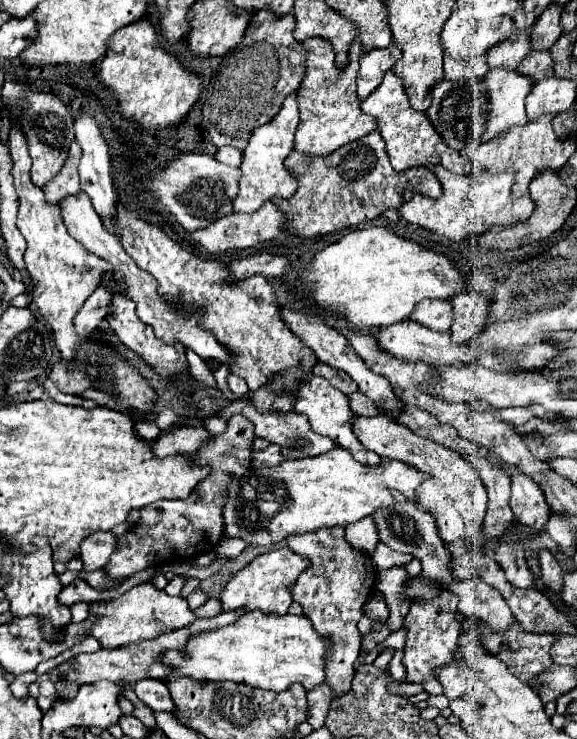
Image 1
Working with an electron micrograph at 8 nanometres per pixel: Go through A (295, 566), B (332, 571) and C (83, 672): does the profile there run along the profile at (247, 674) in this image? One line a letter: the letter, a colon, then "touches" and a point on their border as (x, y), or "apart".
A: touches (264, 613)
B: touches (321, 637)
C: touches (193, 635)

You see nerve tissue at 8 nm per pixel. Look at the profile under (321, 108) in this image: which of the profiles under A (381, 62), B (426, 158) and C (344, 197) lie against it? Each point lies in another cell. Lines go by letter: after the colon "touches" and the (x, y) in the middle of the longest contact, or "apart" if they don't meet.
A: touches (356, 79)
B: touches (367, 115)
C: touches (332, 151)

